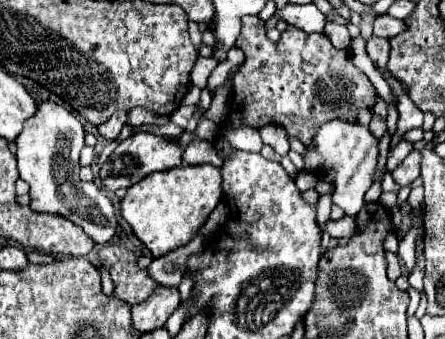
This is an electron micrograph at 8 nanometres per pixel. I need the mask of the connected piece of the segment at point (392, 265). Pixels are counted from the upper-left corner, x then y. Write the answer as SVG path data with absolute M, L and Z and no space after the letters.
M392 252L386 254L386 260L388 260L388 278L390 278L390 280L396 280L396 278L400 276L400 260L398 260L398 256L392 254Z

